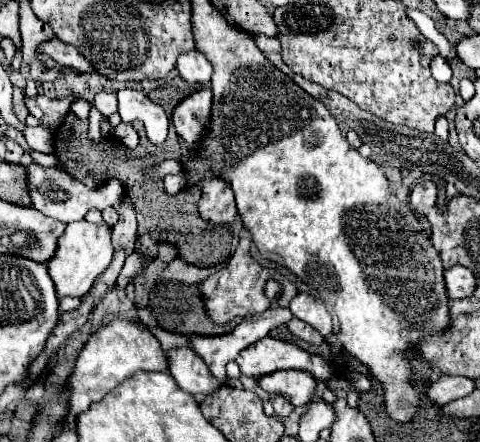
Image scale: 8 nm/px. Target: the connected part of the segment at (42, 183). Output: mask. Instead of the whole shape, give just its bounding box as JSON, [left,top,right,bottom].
[26,163,122,223]

